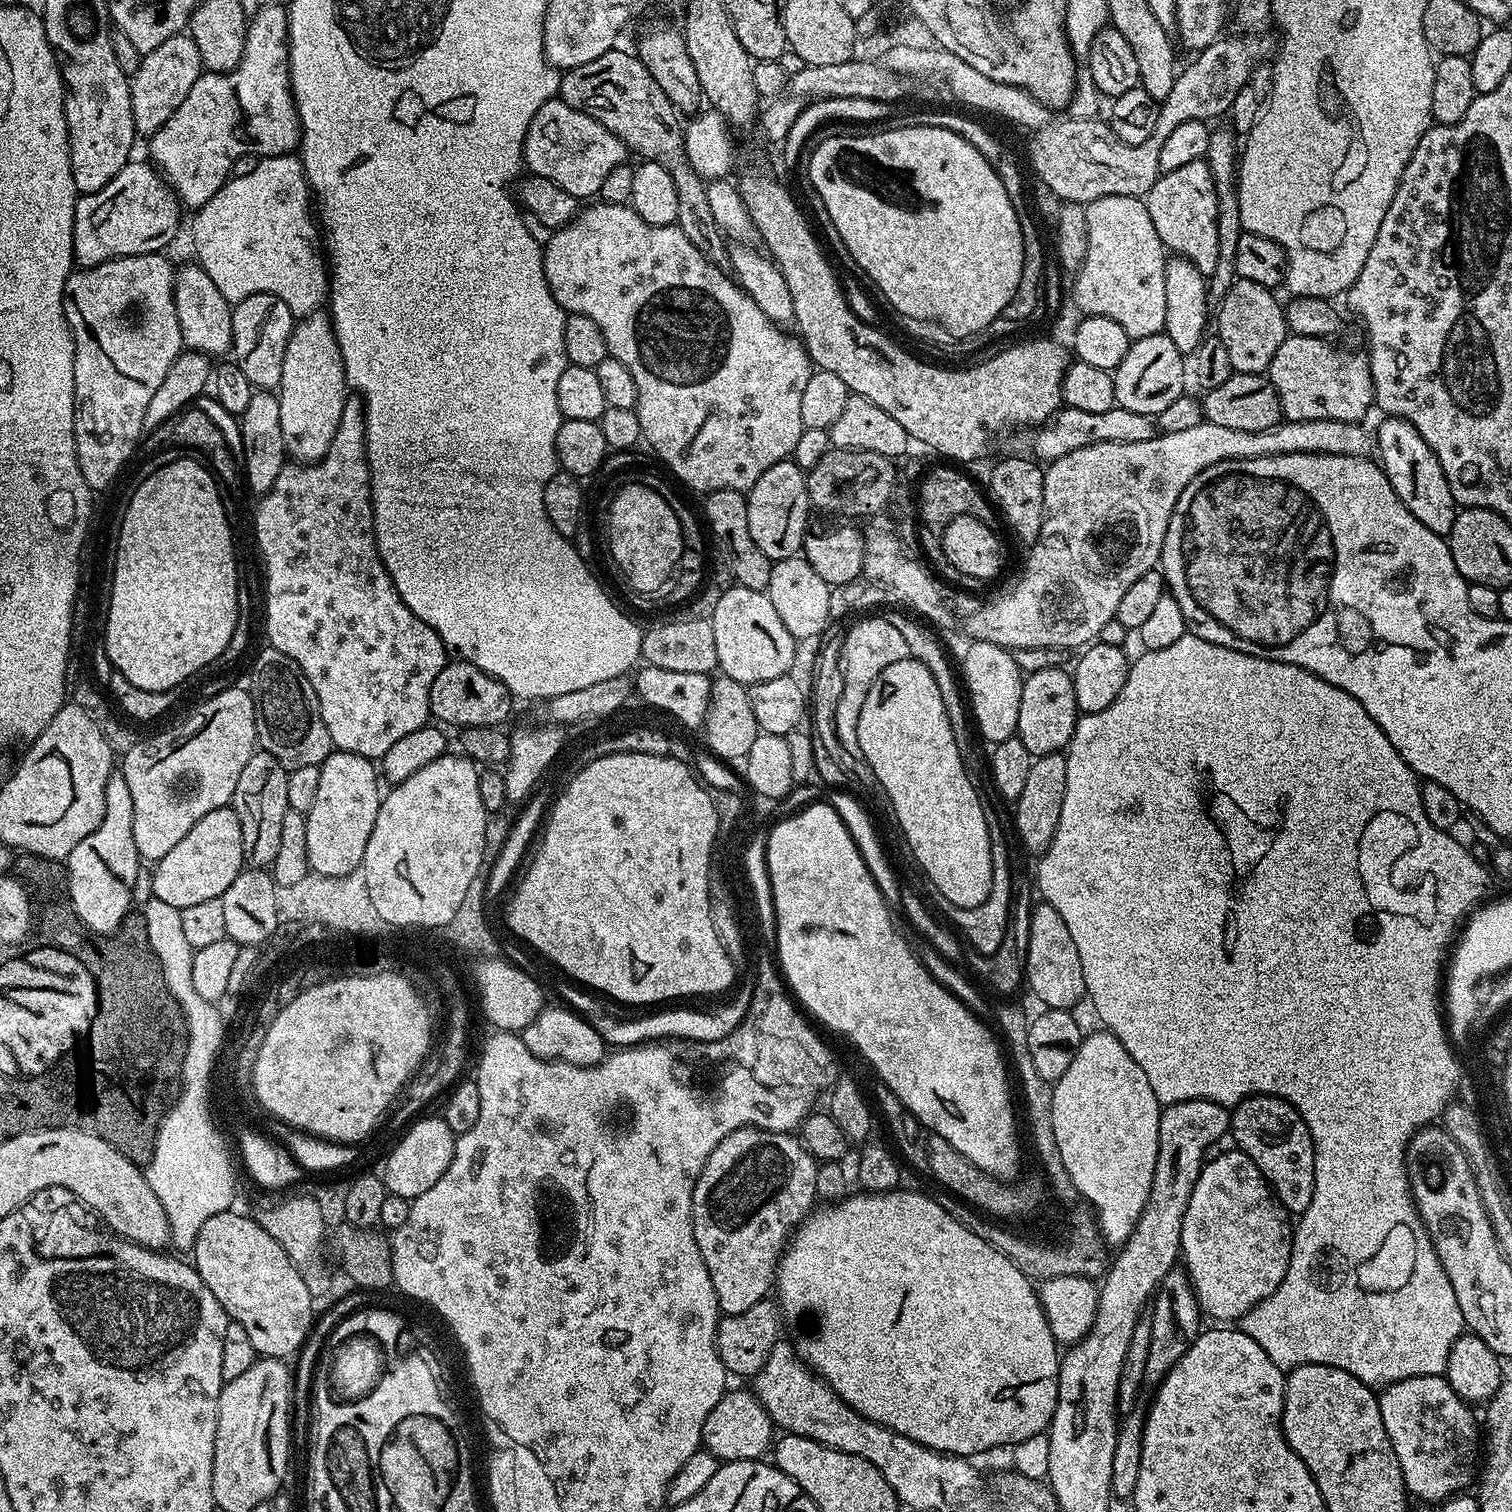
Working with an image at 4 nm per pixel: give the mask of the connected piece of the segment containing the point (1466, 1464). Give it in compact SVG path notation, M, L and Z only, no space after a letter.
M1420 1375L1418 1378L1408 1378L1399 1380L1396 1383L1387 1385L1377 1397L1379 1409L1382 1411L1383 1425L1386 1427L1386 1434L1390 1435L1390 1444L1396 1453L1400 1469L1403 1472L1405 1488L1416 1499L1424 1500L1423 1503L1440 1503L1443 1500L1448 1500L1449 1497L1457 1495L1459 1492L1465 1491L1465 1488L1472 1480L1475 1479L1476 1469L1480 1460L1480 1449L1478 1450L1478 1438L1480 1439L1480 1426L1472 1414L1473 1409L1467 1404L1467 1401L1461 1399L1455 1394L1448 1380L1444 1376L1428 1376Z

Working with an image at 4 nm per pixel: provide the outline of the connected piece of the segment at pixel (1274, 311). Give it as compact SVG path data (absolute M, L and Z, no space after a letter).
M1238 278L1230 286L1226 298L1219 301L1217 308L1220 309L1214 312L1215 331L1226 346L1233 372L1267 373L1274 354L1278 354L1278 346L1282 346L1290 334L1284 317L1285 305L1276 301L1276 295L1273 289L1258 286L1258 282Z

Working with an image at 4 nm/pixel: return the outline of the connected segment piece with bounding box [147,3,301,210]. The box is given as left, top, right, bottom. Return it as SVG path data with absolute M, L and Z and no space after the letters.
M283 3L281 5L268 4L265 8L258 9L256 13L251 13L244 39L244 49L240 55L240 60L234 66L234 70L229 72L205 71L201 74L198 82L194 82L194 86L190 86L190 94L186 94L182 106L178 106L178 110L174 110L174 114L170 114L170 118L166 118L163 126L147 141L149 152L147 155L150 157L151 163L166 177L181 205L185 209L195 210L201 208L210 198L214 198L214 194L218 194L220 187L229 180L233 160L243 156L263 158L266 156L287 156L295 153L300 142L300 133L300 119L298 118L296 103L292 97L292 79L290 78L290 62L288 61L288 10Z

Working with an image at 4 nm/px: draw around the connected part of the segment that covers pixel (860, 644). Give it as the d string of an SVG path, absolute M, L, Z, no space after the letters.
M868 614L847 625L847 632L840 648L840 668L842 674L842 694L839 695L837 709L834 713L834 730L838 742L841 743L843 755L850 761L863 761L862 746L858 746L858 717L862 714L862 705L870 695L870 686L890 666L890 662L909 659L906 638L902 638L898 626L891 619L880 616L884 614Z

